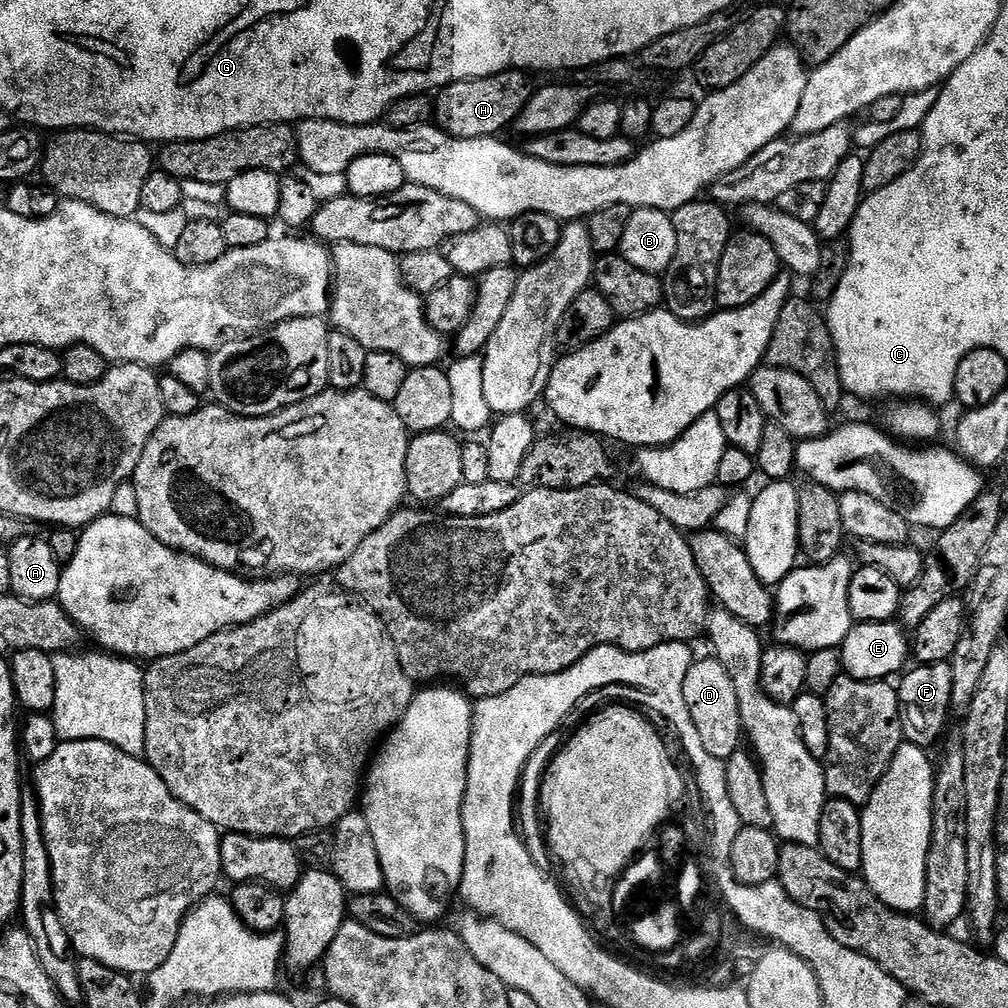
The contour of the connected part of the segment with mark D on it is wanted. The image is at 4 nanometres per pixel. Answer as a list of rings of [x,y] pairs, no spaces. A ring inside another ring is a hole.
[[[697,659],[686,674],[682,694],[686,698],[686,710],[690,710],[690,718],[694,718],[694,727],[702,737],[704,749],[708,753],[726,762],[734,753],[741,751],[742,725],[738,710],[738,694],[734,694],[734,682],[730,682],[730,674],[726,674],[719,660]]]

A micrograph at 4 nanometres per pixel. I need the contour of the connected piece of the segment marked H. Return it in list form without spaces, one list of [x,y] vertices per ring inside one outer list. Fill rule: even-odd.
[[[511,68],[497,76],[459,80],[439,89],[434,96],[434,124],[440,131],[459,140],[487,136],[499,137],[503,128],[511,129],[530,102],[534,83],[527,71]]]

